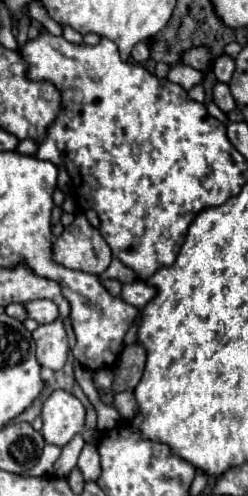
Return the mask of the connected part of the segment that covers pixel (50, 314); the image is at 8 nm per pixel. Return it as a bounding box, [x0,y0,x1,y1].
[24,299,58,323]

